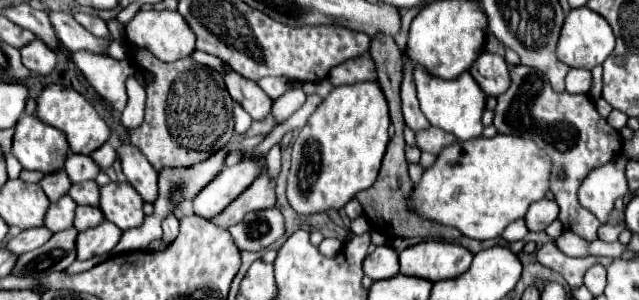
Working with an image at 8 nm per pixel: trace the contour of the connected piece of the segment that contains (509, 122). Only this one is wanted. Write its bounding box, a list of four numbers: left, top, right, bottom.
[494,64,622,240]

